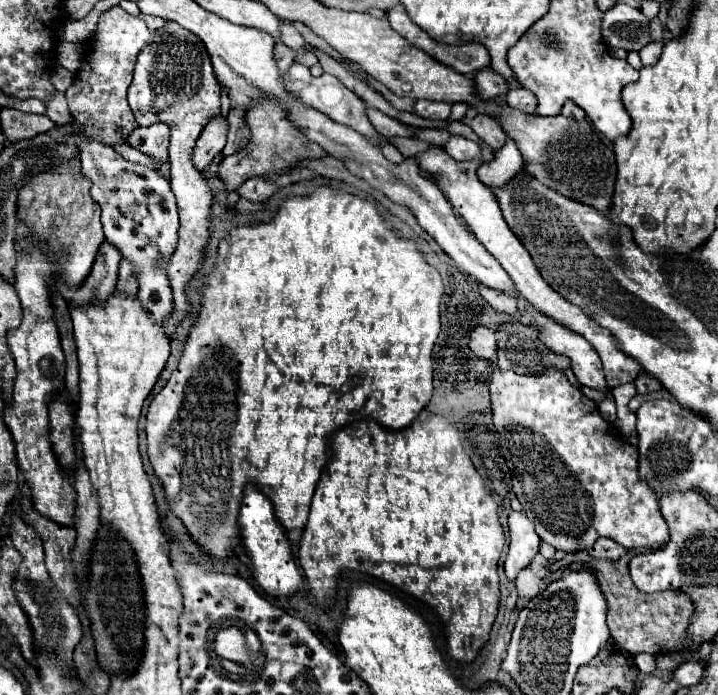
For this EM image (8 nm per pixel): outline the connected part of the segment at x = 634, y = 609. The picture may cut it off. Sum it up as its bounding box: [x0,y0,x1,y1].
[569,548,695,655]

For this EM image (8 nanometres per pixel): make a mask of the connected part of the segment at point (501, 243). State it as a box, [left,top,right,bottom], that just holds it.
[417,147,643,387]

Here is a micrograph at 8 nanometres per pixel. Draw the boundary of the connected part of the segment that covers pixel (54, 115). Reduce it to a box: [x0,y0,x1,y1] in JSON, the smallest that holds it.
[45,93,73,125]

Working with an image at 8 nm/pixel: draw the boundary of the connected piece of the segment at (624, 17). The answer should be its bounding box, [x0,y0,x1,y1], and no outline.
[603,3,651,51]

